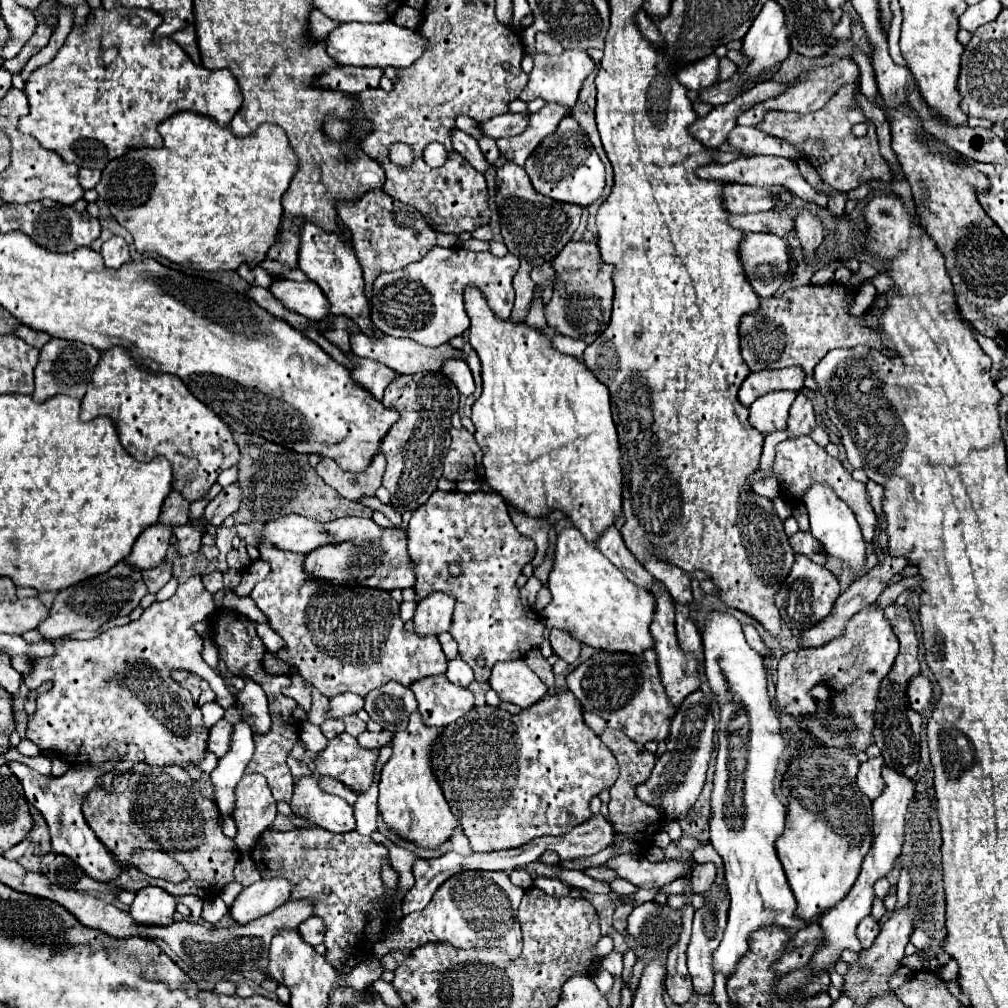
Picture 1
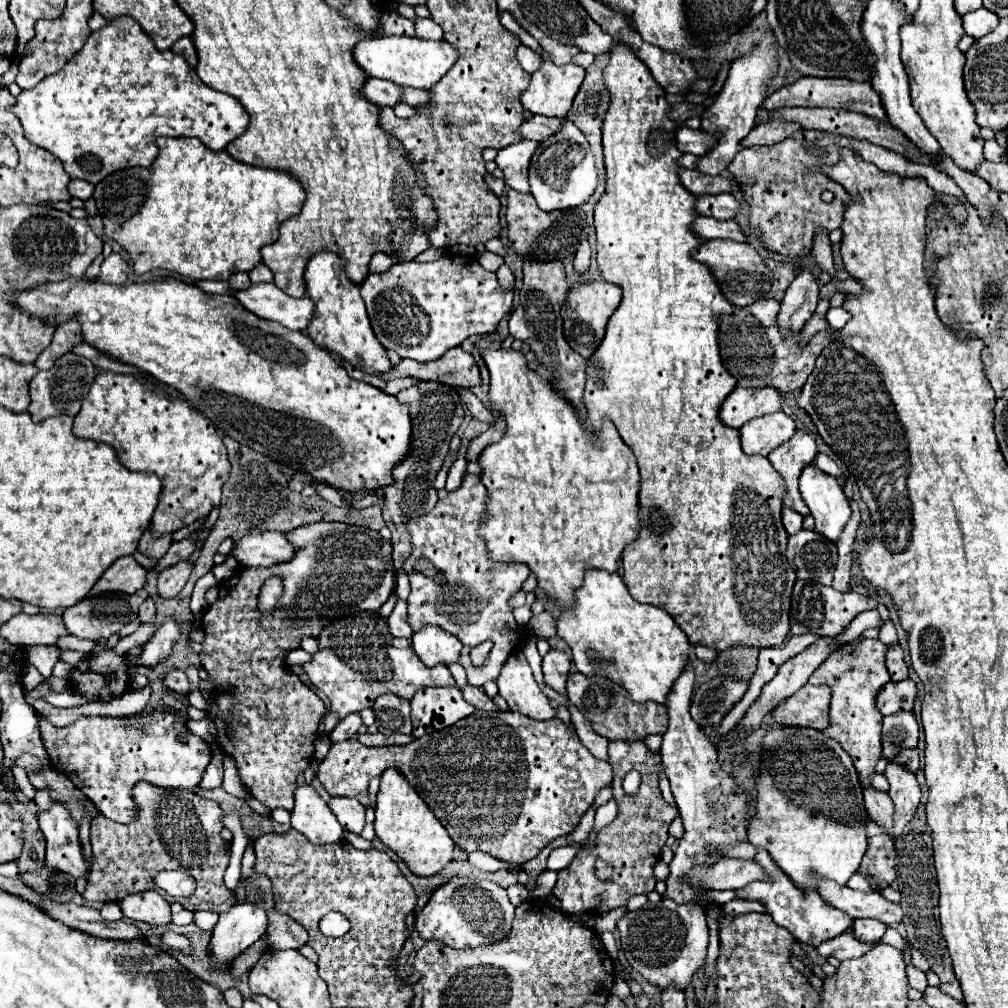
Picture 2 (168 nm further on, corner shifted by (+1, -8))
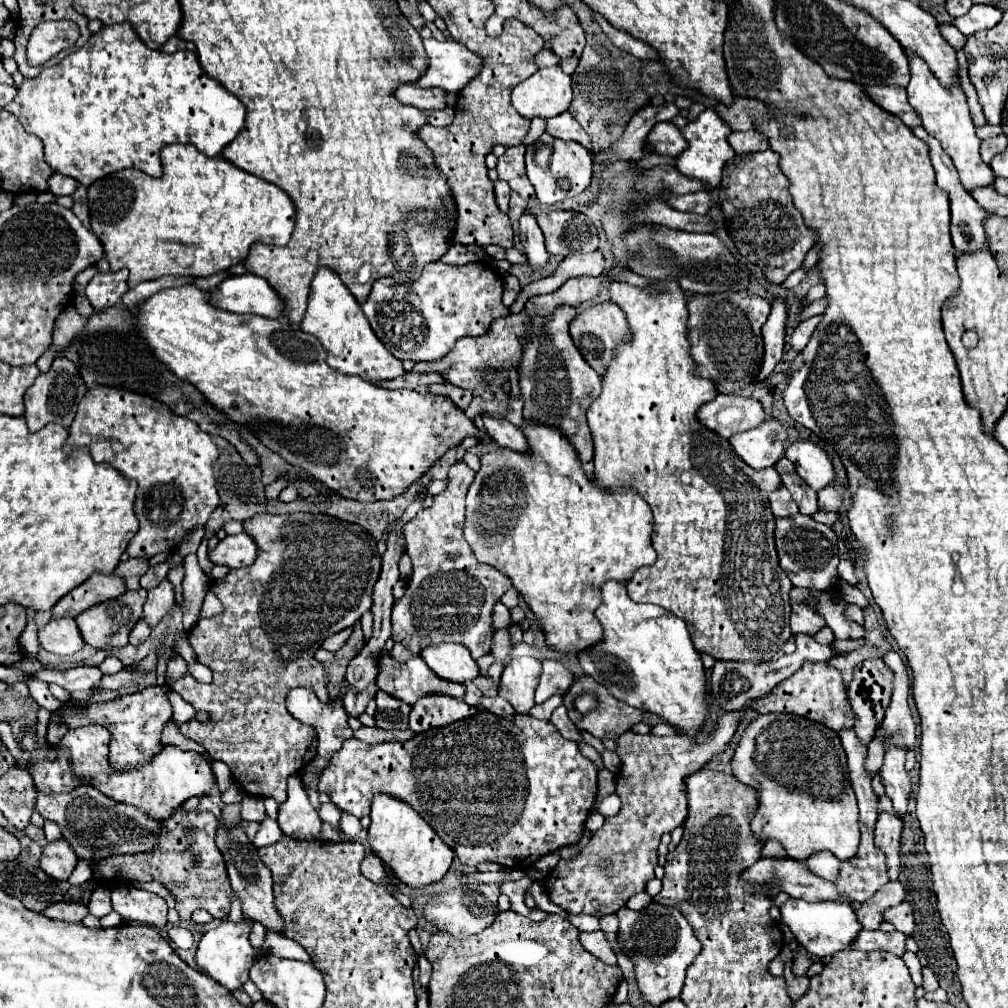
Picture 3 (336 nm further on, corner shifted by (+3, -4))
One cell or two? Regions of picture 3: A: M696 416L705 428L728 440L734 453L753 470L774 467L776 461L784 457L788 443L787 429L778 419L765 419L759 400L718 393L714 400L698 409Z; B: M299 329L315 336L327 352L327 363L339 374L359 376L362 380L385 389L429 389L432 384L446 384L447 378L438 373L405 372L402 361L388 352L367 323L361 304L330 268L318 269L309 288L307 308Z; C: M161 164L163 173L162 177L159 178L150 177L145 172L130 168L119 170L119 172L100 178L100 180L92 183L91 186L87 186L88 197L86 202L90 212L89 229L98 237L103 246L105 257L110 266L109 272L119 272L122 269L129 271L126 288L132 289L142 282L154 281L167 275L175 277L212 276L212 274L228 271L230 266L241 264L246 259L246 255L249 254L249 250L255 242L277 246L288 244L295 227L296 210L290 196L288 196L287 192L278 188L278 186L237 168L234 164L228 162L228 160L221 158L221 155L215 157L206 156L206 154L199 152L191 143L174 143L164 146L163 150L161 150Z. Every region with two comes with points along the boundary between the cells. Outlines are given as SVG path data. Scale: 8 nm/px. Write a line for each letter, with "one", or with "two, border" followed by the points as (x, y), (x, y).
A: two, border (766, 420), (755, 427), (734, 433), (727, 439)
B: two, border (406, 373), (391, 379), (376, 383)
C: one

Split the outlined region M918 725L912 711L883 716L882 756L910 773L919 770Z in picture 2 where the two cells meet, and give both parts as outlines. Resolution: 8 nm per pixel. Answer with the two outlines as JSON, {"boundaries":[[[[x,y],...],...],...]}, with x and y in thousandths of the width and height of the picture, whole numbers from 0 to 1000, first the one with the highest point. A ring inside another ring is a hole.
{"boundaries":[[[[905,705],[876,710],[875,750],[879,755],[887,752],[895,742],[910,742],[911,719]]],[[[895,742],[882,756],[888,756],[888,758],[897,761],[903,767],[909,767],[912,764],[911,747],[910,742]]]]}

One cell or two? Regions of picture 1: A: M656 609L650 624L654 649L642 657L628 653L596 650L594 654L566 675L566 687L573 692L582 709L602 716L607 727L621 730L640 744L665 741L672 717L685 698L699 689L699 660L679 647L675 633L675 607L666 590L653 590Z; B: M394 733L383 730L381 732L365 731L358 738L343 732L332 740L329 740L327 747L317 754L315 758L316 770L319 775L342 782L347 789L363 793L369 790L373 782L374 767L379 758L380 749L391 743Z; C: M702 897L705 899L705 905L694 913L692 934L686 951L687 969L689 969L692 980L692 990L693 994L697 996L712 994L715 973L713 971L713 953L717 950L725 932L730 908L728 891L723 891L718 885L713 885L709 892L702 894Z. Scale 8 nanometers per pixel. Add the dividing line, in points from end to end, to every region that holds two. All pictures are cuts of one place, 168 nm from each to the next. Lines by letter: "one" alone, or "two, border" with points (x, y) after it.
A: two, border (654, 648), (660, 680), (674, 711)
B: two, border (357, 738), (358, 743), (362, 747), (376, 747), (379, 749)
C: one

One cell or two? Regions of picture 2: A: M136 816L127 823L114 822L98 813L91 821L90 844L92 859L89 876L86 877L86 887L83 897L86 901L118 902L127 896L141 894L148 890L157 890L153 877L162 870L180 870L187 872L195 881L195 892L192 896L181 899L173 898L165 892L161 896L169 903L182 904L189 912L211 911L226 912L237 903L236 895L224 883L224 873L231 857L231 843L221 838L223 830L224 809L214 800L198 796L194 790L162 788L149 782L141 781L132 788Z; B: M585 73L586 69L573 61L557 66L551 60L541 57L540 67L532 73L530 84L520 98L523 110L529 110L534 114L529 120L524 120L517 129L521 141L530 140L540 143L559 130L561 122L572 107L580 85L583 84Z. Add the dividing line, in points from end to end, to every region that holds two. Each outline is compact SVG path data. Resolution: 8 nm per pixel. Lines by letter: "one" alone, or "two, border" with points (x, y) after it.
A: one
B: two, border (534, 115), (541, 114), (562, 119)

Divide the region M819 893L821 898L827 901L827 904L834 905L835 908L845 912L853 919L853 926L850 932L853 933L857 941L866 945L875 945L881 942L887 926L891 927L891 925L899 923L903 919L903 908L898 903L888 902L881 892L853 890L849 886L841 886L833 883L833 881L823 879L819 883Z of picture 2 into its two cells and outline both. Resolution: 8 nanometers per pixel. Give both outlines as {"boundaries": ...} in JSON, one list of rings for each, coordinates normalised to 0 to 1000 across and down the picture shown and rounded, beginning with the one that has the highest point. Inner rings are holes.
{"boundaries":[[[[816,872],[813,876],[813,886],[820,897],[827,898],[846,913],[869,912],[884,920],[896,912],[896,901],[891,896],[881,895],[874,885],[846,883]]],[[[850,912],[846,913],[844,921],[843,925],[850,934],[859,938],[868,938],[874,935],[880,918],[869,912]]]]}

